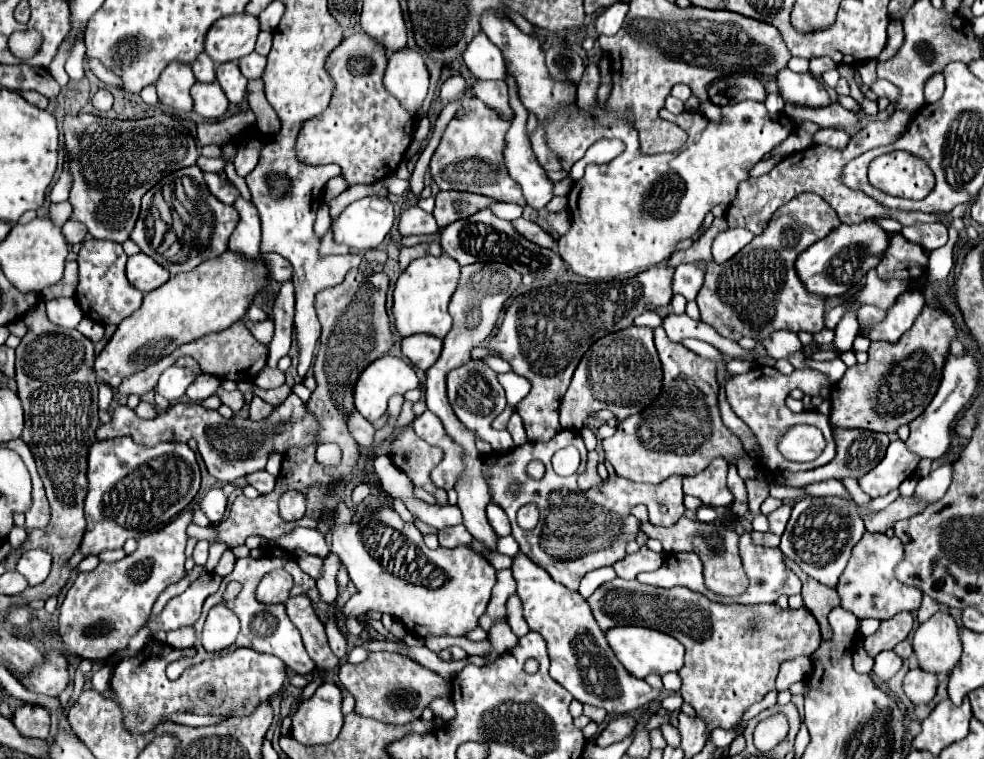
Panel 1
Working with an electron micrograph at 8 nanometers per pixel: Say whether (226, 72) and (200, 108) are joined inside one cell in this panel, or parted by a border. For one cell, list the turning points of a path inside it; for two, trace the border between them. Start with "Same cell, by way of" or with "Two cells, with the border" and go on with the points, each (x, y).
Two cells, with the border (216, 80), (218, 81), (218, 86), (221, 86), (221, 89), (225, 92), (226, 98), (230, 102)

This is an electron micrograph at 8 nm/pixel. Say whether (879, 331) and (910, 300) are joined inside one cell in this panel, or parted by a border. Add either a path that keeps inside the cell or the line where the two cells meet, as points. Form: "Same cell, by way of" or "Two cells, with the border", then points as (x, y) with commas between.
Same cell, by way of (894, 315)

